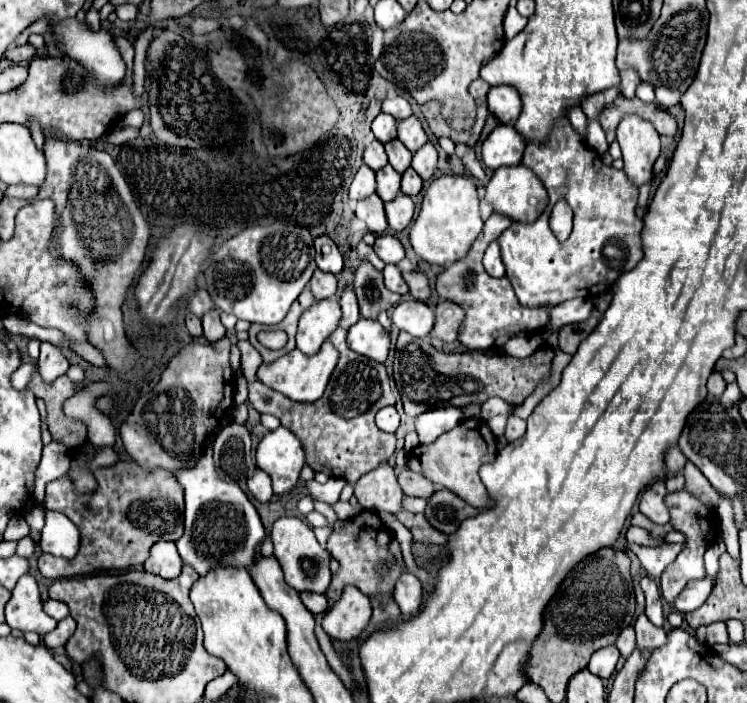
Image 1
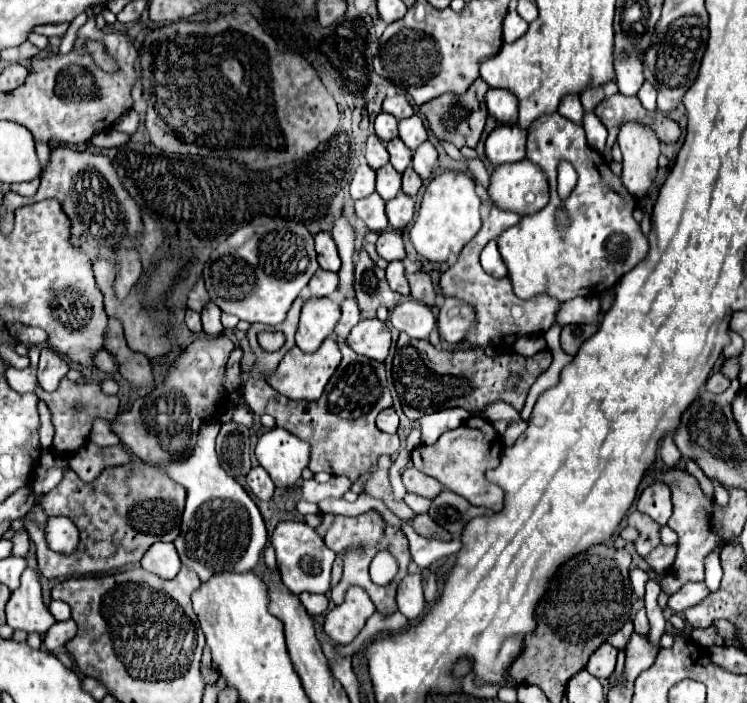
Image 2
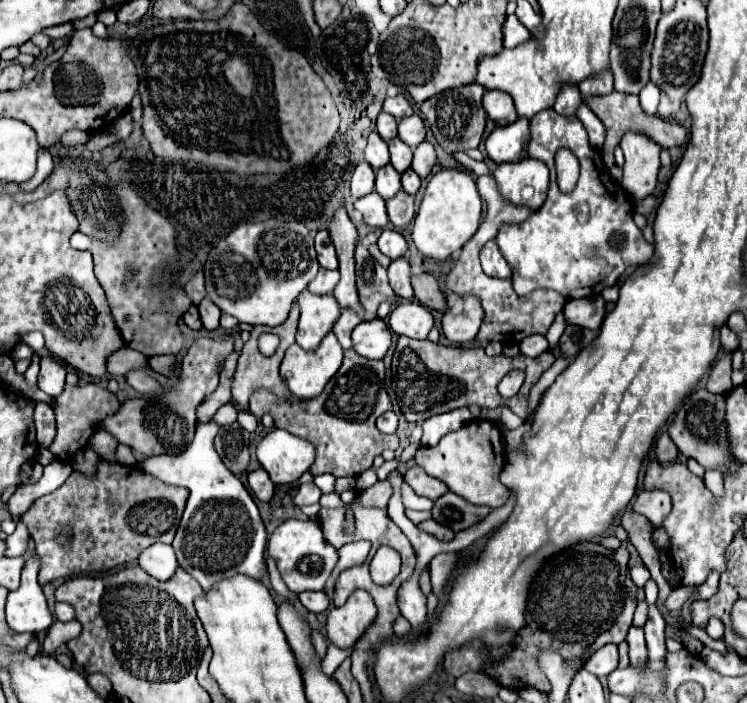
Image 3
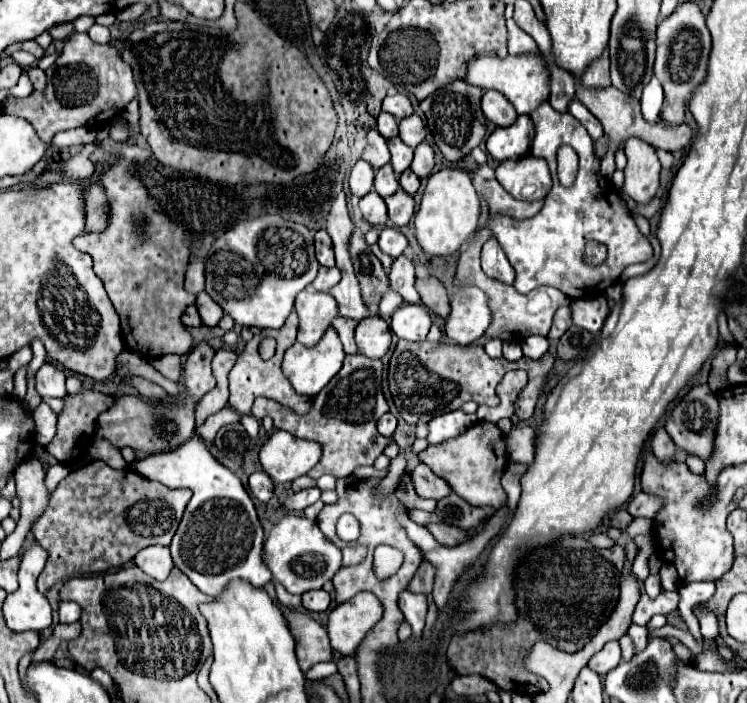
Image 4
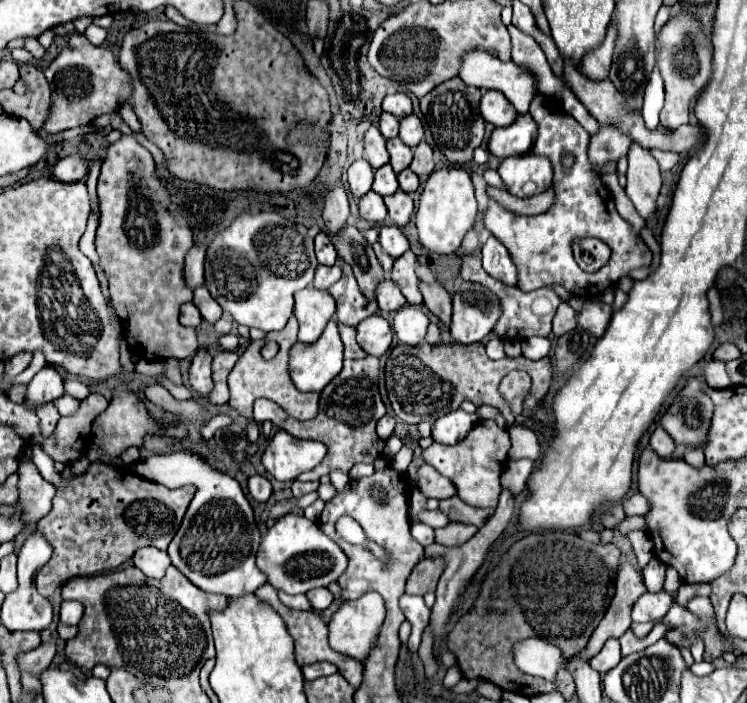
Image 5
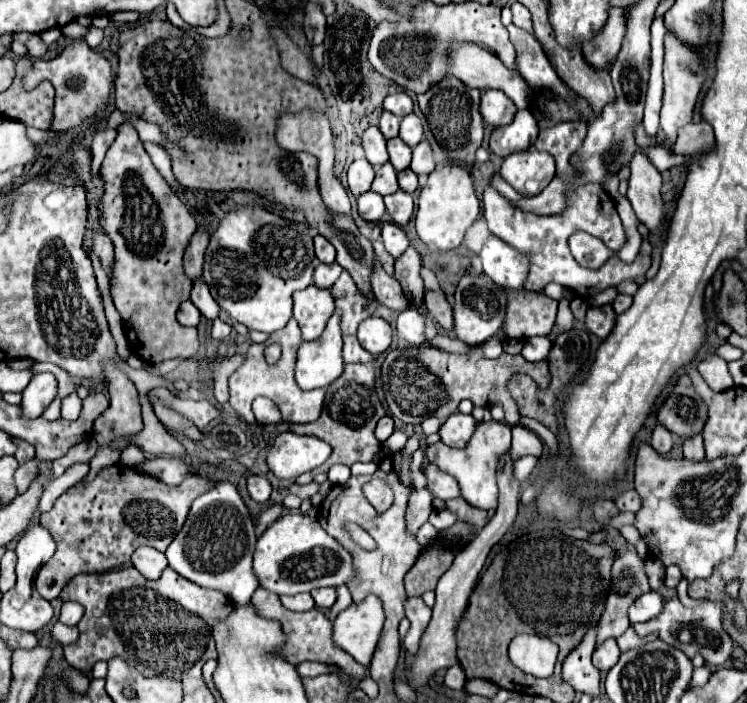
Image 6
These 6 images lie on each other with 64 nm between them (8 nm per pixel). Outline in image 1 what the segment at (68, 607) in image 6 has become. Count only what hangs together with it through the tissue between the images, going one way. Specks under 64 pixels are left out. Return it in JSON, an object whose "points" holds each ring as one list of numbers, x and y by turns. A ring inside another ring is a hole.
{"points":[[48,600,48,602,44,602,44,610,46,610,54,620,64,620,64,618,70,614,68,606,66,606,64,602,60,602,60,600]]}

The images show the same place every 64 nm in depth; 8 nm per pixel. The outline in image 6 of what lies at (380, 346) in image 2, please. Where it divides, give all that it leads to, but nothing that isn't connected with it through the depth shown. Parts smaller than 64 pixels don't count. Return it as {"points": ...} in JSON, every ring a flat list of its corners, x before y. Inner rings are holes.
{"points":[[370,316,358,328,358,342,372,354,382,354,392,342,392,328,384,318]]}

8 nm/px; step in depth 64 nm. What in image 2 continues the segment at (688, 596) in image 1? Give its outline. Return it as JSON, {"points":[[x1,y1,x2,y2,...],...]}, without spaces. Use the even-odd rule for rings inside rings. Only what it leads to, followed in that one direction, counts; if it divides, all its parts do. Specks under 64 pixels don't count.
{"points":[[688,582,684,584,676,594,670,596,668,606,676,612,684,612,686,608,698,604,700,600,704,600,708,596,708,590,704,586,704,582]]}

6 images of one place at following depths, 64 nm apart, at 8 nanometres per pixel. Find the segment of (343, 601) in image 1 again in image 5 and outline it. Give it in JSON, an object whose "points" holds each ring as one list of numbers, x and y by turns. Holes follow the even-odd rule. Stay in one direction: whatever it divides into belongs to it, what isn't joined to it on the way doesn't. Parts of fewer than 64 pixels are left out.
{"points":[[368,592,358,600,346,602,332,616,332,620,328,624,330,626,330,644,336,652,342,652,342,654,346,654,358,662,364,662,368,658,372,646,376,644,382,622,384,622,384,600,376,592]]}

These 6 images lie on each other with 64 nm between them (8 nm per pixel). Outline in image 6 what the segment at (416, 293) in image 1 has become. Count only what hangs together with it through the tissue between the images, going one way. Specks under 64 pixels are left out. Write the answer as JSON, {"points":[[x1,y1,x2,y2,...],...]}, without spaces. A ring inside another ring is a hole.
{"points":[[426,290,424,294,424,304,426,308,430,310,430,314,436,318,436,322,446,330,450,332,454,328,454,314,452,314,452,306,448,304,444,292,430,292]]}

